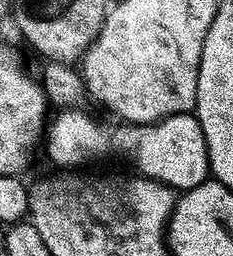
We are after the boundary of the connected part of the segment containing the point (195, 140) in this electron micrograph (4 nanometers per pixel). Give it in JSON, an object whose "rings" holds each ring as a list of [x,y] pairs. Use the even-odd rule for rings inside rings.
{"rings":[[[62,110],[59,115],[53,117],[45,137],[46,152],[55,160],[58,166],[82,166],[85,160],[98,160],[101,156],[110,156],[113,152],[119,152],[126,160],[135,164],[137,171],[144,176],[151,176],[161,184],[168,184],[175,190],[185,190],[200,186],[211,175],[210,159],[208,158],[208,146],[204,142],[204,130],[200,126],[197,115],[190,112],[181,112],[175,116],[166,116],[162,120],[156,120],[153,124],[132,124],[129,122],[118,128],[101,128],[85,110]]]}

